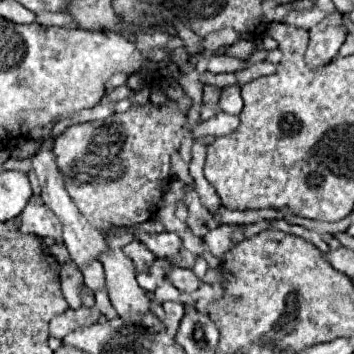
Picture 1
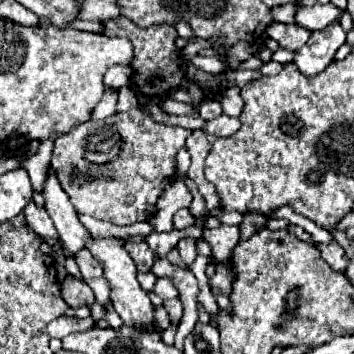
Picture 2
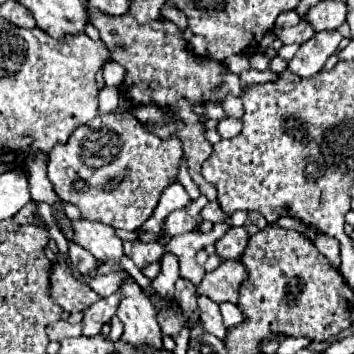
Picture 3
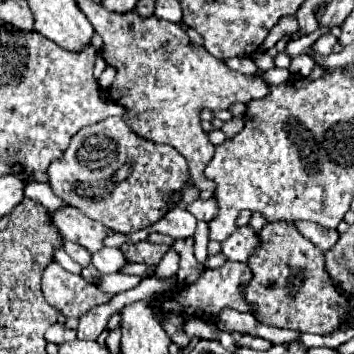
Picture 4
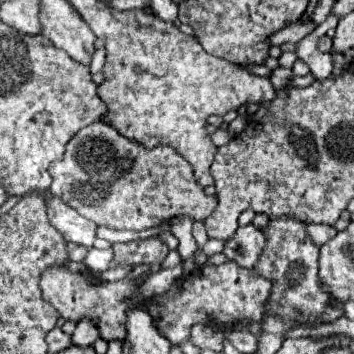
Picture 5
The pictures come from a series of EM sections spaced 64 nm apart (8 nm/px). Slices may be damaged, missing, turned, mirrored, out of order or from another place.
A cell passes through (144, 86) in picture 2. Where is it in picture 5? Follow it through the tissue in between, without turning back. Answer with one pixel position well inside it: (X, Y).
(161, 87)

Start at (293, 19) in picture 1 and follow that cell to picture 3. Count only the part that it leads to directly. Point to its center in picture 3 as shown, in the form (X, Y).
(327, 15)

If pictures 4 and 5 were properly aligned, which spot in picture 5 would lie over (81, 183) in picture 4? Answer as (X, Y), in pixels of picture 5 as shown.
(81, 183)

